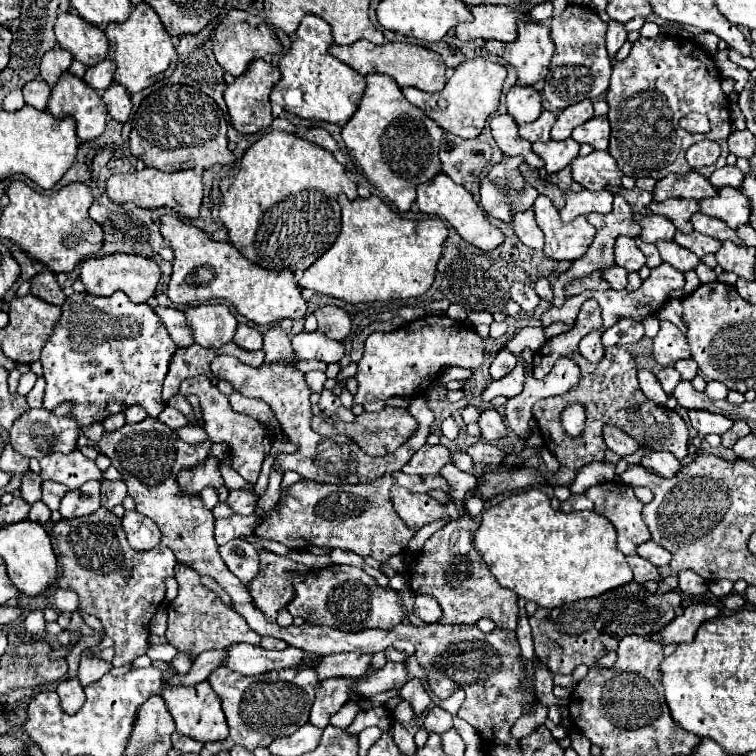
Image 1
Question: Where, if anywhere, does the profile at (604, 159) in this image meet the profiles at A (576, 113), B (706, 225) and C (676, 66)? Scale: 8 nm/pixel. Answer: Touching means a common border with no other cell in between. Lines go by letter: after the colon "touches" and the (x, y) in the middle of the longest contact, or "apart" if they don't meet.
A: apart
B: apart
C: touches (616, 162)

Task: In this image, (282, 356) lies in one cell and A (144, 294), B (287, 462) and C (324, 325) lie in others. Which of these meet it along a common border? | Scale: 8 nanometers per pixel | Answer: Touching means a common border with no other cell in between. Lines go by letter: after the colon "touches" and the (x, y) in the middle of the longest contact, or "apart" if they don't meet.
A: apart
B: touches (278, 363)
C: apart

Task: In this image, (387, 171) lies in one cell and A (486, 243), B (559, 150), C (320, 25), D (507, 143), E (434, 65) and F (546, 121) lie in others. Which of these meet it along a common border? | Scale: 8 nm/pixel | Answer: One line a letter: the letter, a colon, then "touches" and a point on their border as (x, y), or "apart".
A: touches (425, 182)
B: apart
C: touches (359, 102)
D: apart
E: touches (386, 75)
F: apart

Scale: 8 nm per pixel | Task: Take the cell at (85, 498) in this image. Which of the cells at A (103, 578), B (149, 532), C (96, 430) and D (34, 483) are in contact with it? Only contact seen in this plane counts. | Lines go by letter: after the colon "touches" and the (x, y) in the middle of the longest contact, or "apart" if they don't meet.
A: touches (81, 516)
B: apart
C: apart
D: apart

